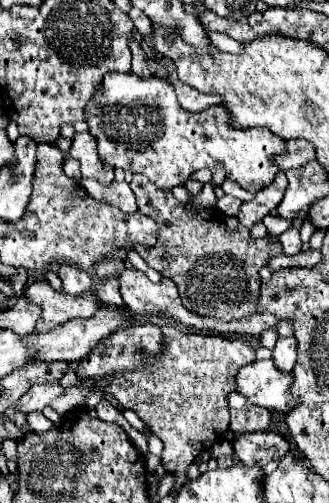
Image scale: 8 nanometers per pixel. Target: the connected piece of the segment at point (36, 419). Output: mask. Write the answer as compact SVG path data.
M33 412L33 414L29 414L29 416L27 416L27 422L29 422L31 430L37 432L37 434L43 434L43 432L55 430L55 424L49 422L41 412Z

